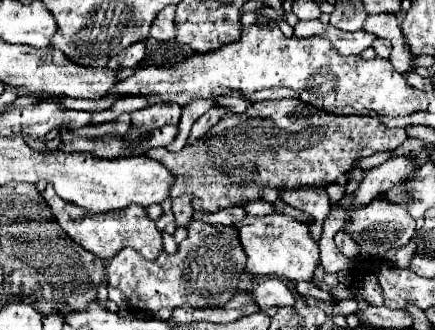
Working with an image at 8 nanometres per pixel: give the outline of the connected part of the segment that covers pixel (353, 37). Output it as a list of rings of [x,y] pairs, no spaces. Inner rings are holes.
[[[300,21],[294,27],[294,37],[324,37],[332,43],[332,47],[340,55],[360,55],[364,49],[368,49],[374,41],[376,35],[360,29],[360,31],[342,31],[330,23],[322,21]]]

